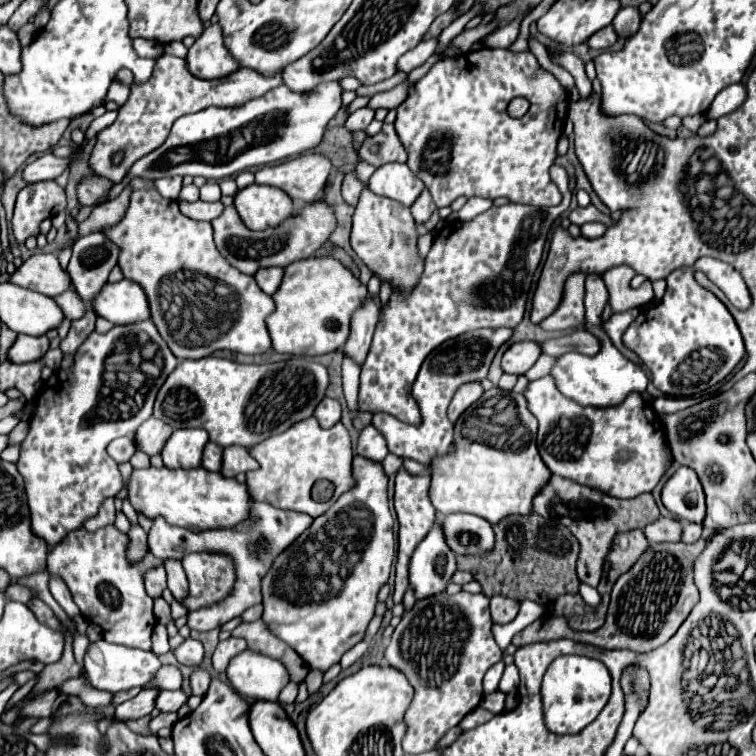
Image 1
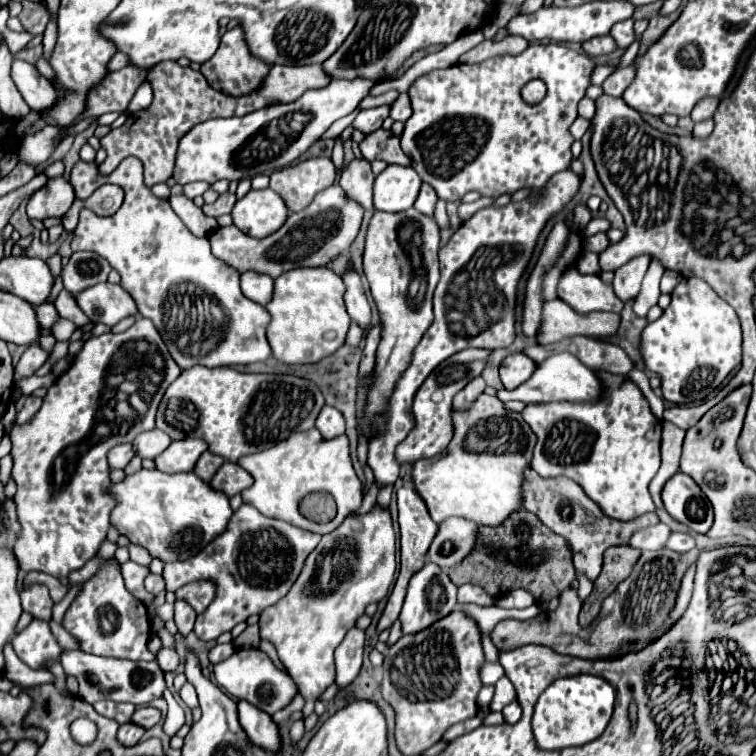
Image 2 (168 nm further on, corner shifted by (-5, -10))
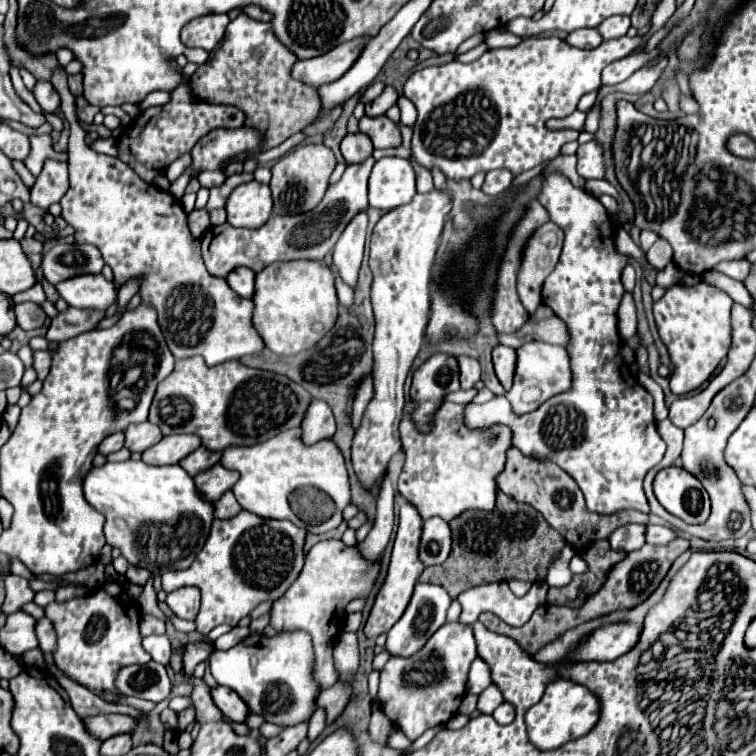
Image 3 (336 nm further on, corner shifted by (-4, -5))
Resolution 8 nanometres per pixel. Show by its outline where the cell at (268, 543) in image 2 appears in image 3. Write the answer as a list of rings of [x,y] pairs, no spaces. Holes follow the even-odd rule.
[[[242,510],[234,518],[214,520],[208,542],[186,570],[170,570],[162,574],[164,592],[182,586],[198,586],[202,590],[202,606],[196,616],[196,630],[208,634],[220,624],[236,626],[260,602],[278,600],[296,580],[304,566],[306,532],[288,520],[268,520]]]

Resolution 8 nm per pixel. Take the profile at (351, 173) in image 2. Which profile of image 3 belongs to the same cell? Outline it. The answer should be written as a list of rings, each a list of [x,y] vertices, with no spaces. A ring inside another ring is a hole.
[[[356,132],[356,134],[346,134],[346,138],[340,144],[342,156],[346,164],[362,164],[366,158],[372,156],[372,142],[366,134]]]

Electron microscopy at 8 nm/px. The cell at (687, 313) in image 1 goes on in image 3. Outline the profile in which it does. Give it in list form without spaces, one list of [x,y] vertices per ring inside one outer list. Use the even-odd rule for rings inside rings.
[[[704,282],[686,286],[676,284],[654,304],[654,320],[658,334],[668,348],[672,374],[670,374],[670,390],[678,396],[698,390],[718,368],[722,358],[726,358],[730,350],[730,308],[732,298]]]

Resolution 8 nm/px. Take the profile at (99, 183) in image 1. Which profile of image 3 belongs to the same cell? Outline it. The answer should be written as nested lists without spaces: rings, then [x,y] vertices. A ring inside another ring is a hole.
[[[76,114],[66,116],[70,122],[70,144],[68,144],[68,170],[70,170],[70,188],[60,200],[62,218],[74,228],[74,240],[78,244],[94,244],[106,264],[114,270],[114,282],[124,286],[132,278],[140,278],[138,294],[144,306],[150,306],[158,312],[158,322],[166,344],[174,358],[190,358],[200,354],[208,366],[222,364],[226,360],[238,360],[248,354],[258,354],[264,350],[264,342],[258,332],[254,332],[252,314],[254,302],[238,298],[230,290],[224,278],[212,276],[202,262],[200,240],[192,236],[188,228],[186,212],[178,198],[170,192],[156,188],[154,184],[142,182],[130,166],[120,162],[114,156],[98,154],[86,144],[86,132],[76,122]]]

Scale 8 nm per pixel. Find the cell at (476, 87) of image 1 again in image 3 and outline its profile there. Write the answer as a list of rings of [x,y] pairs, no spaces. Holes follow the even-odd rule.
[[[556,36],[548,38],[524,38],[514,48],[496,48],[486,50],[478,60],[470,64],[448,62],[442,66],[430,66],[420,72],[414,72],[404,84],[404,96],[414,102],[418,110],[416,124],[412,128],[412,162],[432,170],[444,168],[446,176],[452,180],[470,180],[478,172],[490,172],[494,168],[508,168],[514,176],[554,160],[560,154],[560,148],[578,138],[576,130],[550,132],[544,128],[550,118],[564,118],[576,110],[578,100],[586,92],[600,88],[600,72],[614,60],[620,60],[644,44],[648,36],[622,36],[618,40],[606,40],[598,48],[582,50],[570,46],[566,40]]]

